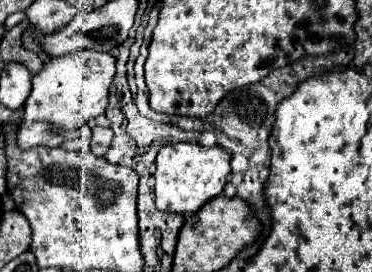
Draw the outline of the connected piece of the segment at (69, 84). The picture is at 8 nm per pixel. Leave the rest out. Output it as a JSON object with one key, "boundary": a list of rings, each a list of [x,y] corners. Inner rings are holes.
{"boundary":[[[79,50],[73,54],[65,54],[59,58],[51,58],[43,64],[43,70],[33,76],[33,86],[29,98],[23,104],[23,120],[17,124],[17,146],[21,150],[33,146],[61,146],[67,132],[73,132],[87,124],[89,120],[105,114],[109,104],[109,86],[115,76],[115,58],[107,52],[97,50]]]}

